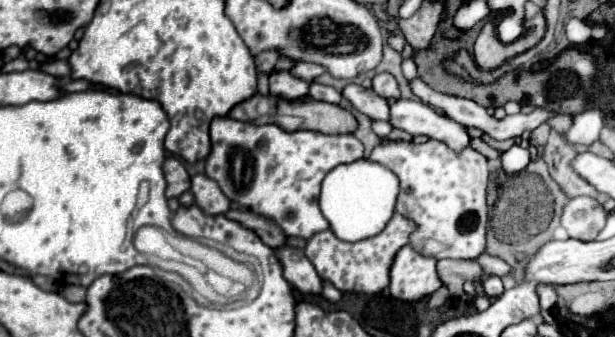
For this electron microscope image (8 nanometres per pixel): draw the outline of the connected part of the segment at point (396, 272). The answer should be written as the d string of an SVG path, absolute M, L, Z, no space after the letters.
M408 244L402 246L390 266L390 292L398 300L420 300L442 286L436 274L436 260L414 252Z

